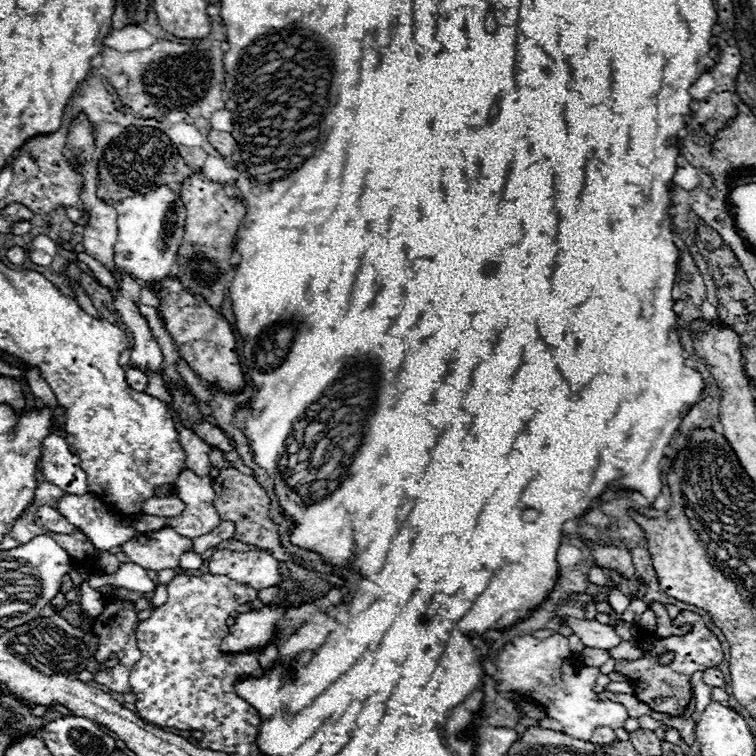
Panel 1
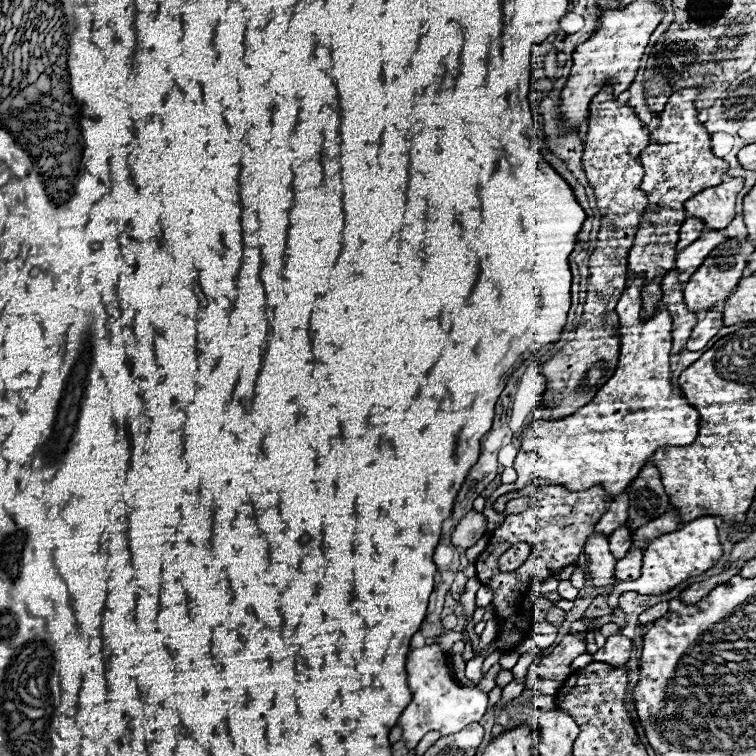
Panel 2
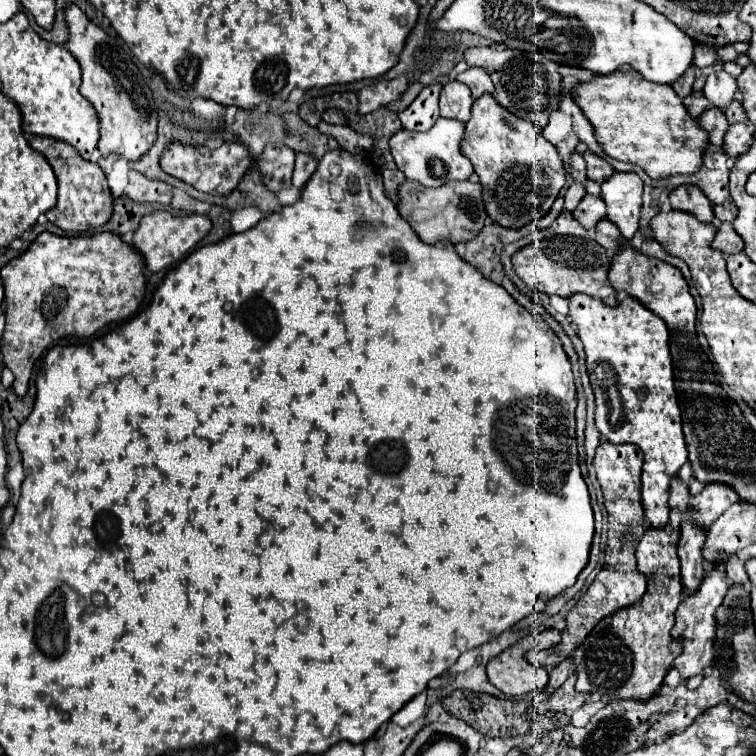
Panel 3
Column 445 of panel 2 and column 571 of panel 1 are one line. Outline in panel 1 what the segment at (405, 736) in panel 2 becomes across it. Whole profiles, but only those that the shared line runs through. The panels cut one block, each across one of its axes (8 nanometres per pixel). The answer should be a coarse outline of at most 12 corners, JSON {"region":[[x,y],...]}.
{"region":[[562,634],[514,638],[500,692],[522,690],[566,734],[590,742],[628,712],[598,700],[600,668],[578,668]]}

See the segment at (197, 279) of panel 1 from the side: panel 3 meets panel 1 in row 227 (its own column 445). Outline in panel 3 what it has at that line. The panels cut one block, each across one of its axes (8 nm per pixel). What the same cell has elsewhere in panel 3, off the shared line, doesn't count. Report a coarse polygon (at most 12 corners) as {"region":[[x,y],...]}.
{"region":[[476,180],[400,186],[420,240],[468,242],[484,226]]}

